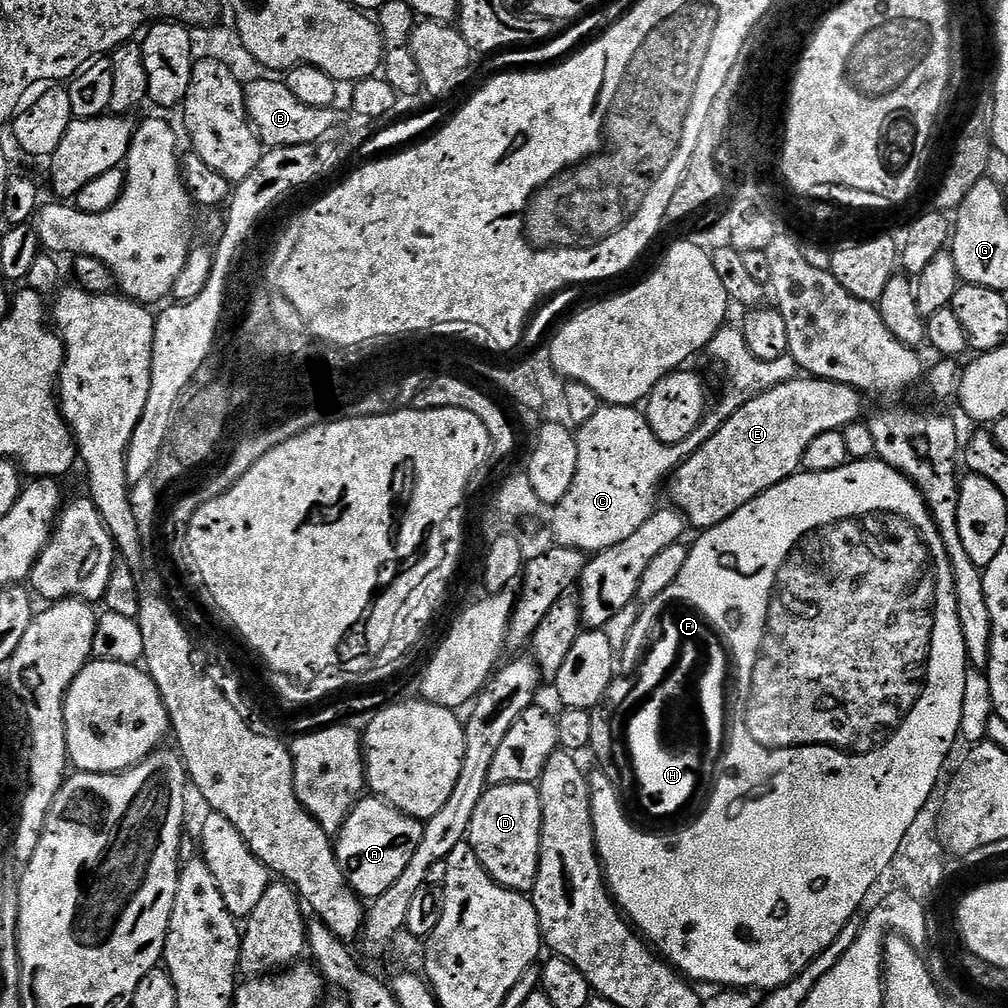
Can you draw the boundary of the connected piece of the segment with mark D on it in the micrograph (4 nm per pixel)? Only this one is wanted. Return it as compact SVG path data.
M494 784L484 793L474 818L470 818L467 844L478 854L478 862L502 886L531 893L540 865L542 802L536 784Z

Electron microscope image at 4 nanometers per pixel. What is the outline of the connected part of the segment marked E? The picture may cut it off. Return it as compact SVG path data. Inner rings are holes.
M795 378L790 381L786 381L784 384L776 385L773 389L766 390L765 393L760 394L750 402L746 402L744 406L737 413L729 418L721 429L708 442L706 442L696 453L690 454L685 461L680 464L680 467L675 469L670 476L670 484L672 480L672 500L677 512L681 512L684 515L685 521L689 525L692 524L700 530L707 530L723 525L725 520L730 520L732 515L740 511L742 506L753 503L759 496L763 496L766 490L771 488L779 488L780 483L784 480L788 480L791 476L795 476L797 472L801 471L804 455L806 454L806 446L810 446L810 442L814 442L814 438L818 438L818 434L826 434L827 432L838 432L843 430L847 424L855 424L861 419L860 416L864 412L864 403L866 403L865 397L857 390L857 388L851 388L846 386L842 382L830 382L829 380L817 380L815 378Z

